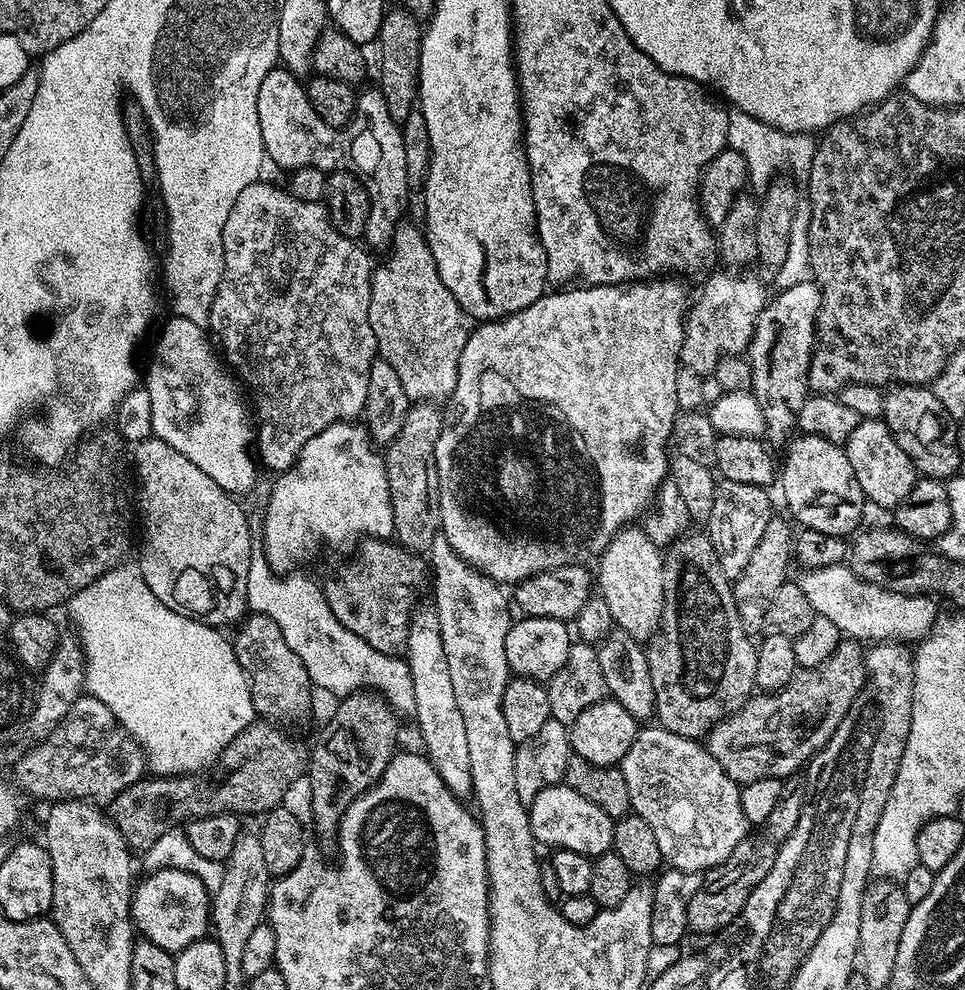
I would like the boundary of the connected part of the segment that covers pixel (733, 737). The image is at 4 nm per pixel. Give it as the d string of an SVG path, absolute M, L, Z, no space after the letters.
M851 638L841 639L834 654L830 654L830 658L822 662L822 666L797 671L796 676L779 692L753 695L736 713L727 716L709 730L706 737L708 753L719 762L722 770L726 770L726 774L730 774L730 778L741 786L771 776L787 778L797 775L828 743L834 730L838 730L842 718L846 718L854 698L858 698L864 688L864 653L865 649L857 641Z

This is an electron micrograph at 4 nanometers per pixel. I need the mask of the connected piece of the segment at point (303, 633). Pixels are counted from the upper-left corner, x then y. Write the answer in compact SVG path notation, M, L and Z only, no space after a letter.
M253 551L250 574L246 574L246 598L249 609L255 615L269 616L278 622L282 638L286 638L290 650L302 658L302 666L306 666L313 685L333 692L336 698L351 696L361 690L375 690L388 701L393 712L415 713L414 678L410 678L407 659L374 650L370 642L358 638L356 632L346 630L346 626L334 618L334 610L330 610L326 602L323 587L296 575L288 574L281 578L268 565L263 551Z

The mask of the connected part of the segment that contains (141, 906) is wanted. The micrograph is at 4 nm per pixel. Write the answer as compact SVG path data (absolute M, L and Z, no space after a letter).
M158 868L147 873L144 881L135 885L132 893L132 923L135 931L143 939L154 942L154 946L162 946L162 950L177 954L186 950L191 943L205 939L210 932L212 919L212 902L206 886L197 876L184 870Z

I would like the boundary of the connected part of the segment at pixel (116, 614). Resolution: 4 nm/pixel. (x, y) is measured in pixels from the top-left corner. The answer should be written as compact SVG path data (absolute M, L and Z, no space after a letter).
M125 562L102 574L102 578L72 595L66 601L67 608L84 652L87 695L108 707L116 721L140 743L149 773L157 776L203 773L200 771L211 769L222 750L257 719L246 674L238 666L232 640L224 637L219 628L162 606L150 586L146 586L139 563Z

